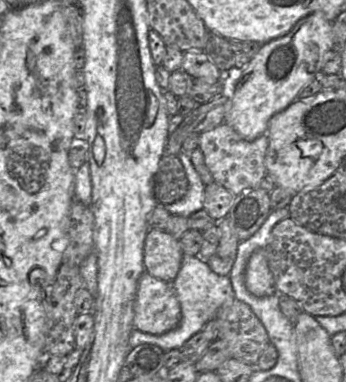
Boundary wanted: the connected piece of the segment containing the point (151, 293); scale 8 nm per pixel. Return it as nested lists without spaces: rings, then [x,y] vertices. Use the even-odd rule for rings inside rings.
[[[144,272],[138,282],[134,303],[134,328],[161,335],[176,328],[180,320],[181,308],[172,283]]]

